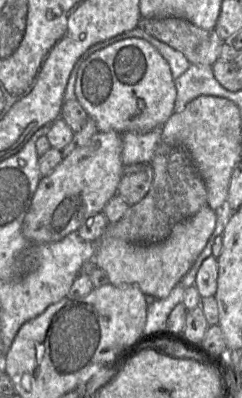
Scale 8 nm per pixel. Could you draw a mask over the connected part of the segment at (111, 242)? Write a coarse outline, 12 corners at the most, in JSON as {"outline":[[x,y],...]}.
{"outline":[[208,205],[155,244],[107,239],[95,264],[114,286],[166,298],[205,248]]}

